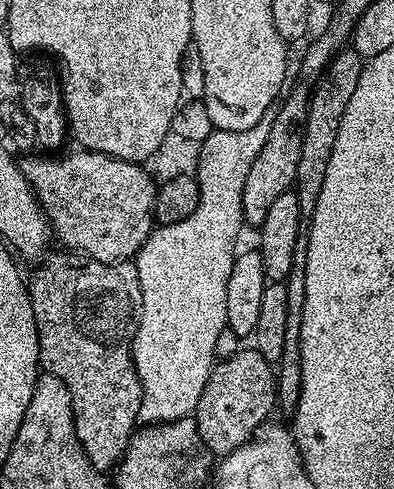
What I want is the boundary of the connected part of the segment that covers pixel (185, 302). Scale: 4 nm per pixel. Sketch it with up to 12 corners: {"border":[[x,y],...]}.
{"border":[[272,118],[212,128],[200,201],[133,258],[140,422],[190,418],[217,364],[241,195]]}

